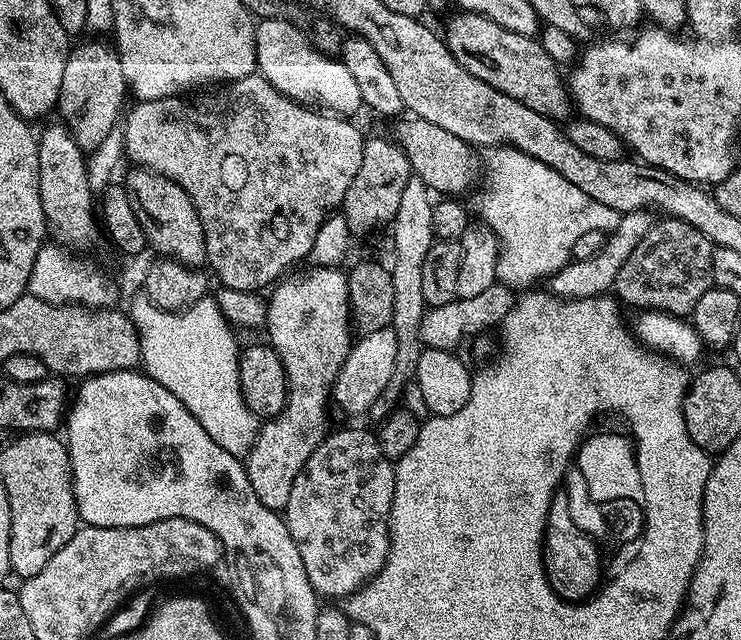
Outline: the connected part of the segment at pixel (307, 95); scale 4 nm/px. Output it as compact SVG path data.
M262 20L256 24L256 67L259 75L270 82L284 96L305 106L319 106L336 114L347 113L347 108L359 109L362 94L354 82L350 70L339 59L324 56L299 32L293 24L285 20Z

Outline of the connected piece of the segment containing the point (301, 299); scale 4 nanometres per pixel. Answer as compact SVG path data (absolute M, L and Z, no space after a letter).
M312 266L309 269L309 272L293 271L285 275L271 289L272 297L268 296L266 300L266 340L278 354L278 358L282 358L288 383L288 404L273 419L261 423L260 430L256 433L256 441L248 451L246 467L250 486L254 486L254 494L258 494L258 502L275 512L280 512L286 502L290 502L290 486L294 478L298 478L298 470L302 470L306 458L310 458L313 450L324 440L329 427L324 411L330 408L332 383L335 382L338 370L346 362L348 351L354 343L348 311L347 275L343 271L339 272L341 269L336 266Z

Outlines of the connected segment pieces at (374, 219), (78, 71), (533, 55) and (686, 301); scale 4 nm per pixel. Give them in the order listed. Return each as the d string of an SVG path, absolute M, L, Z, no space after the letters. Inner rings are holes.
M369 135L362 150L362 167L358 170L350 190L342 205L342 215L348 223L349 233L353 237L364 236L375 228L391 225L394 214L398 214L398 205L402 199L402 190L406 182L413 179L414 173L406 154L395 139Z
M88 39L92 40L77 48L75 45L69 51L66 70L62 70L62 90L58 105L59 119L71 130L74 142L78 142L78 146L85 150L102 146L106 134L117 129L118 119L125 107L124 95L127 97L130 92L126 77L122 74L117 49L111 43L103 44L100 41L103 39Z
M457 11L455 15L448 20L446 43L454 58L463 68L470 70L474 78L482 78L482 82L494 86L494 90L510 94L510 98L522 102L522 106L530 106L530 110L538 110L538 114L554 121L564 122L573 115L574 105L568 95L561 65L546 54L536 36L514 34L514 30L498 26L498 22L490 22L490 18L482 14Z
M664 218L661 221L661 224L660 221L653 223L650 234L646 234L646 238L638 242L634 254L626 258L626 266L618 270L614 292L625 305L626 303L633 304L636 310L669 312L672 316L688 318L691 317L694 306L698 306L698 298L702 298L706 290L714 287L712 283L712 249L714 246L708 241L706 234L702 234L702 230L686 222L675 218Z

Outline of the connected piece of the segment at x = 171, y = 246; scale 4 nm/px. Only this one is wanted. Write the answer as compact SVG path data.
M132 166L129 169L128 177L123 177L122 183L128 191L130 206L134 206L138 226L142 226L148 239L148 248L170 260L193 266L203 265L206 260L206 238L190 194L182 190L178 182L152 172L149 168Z

